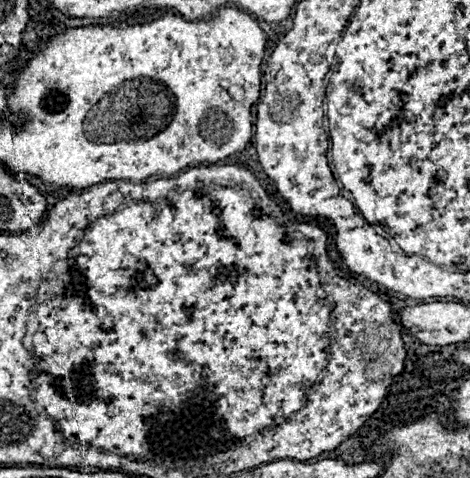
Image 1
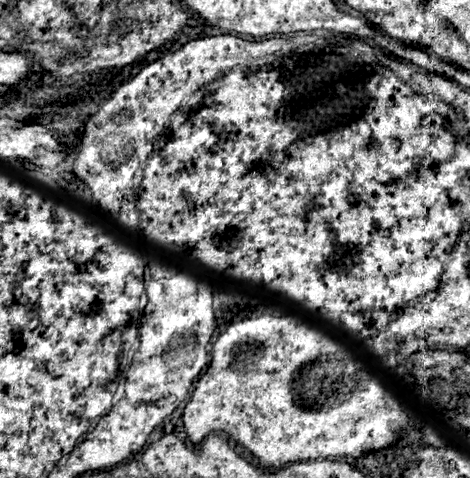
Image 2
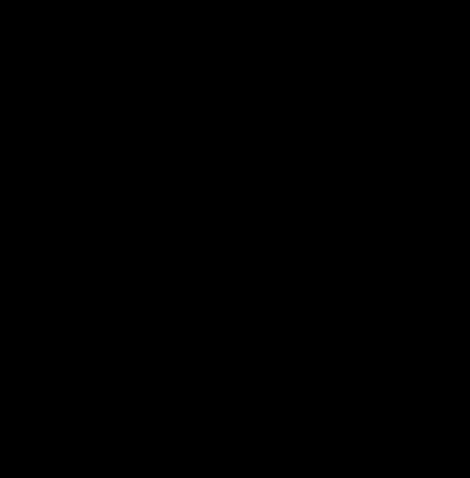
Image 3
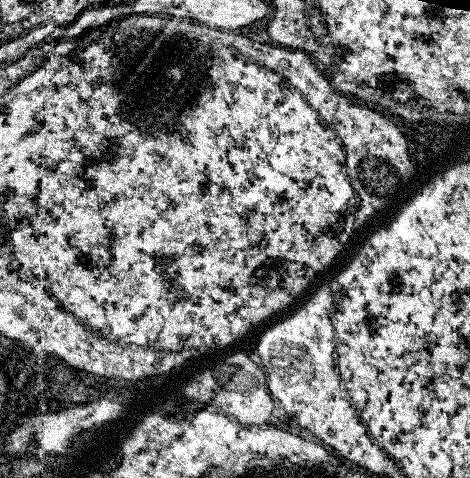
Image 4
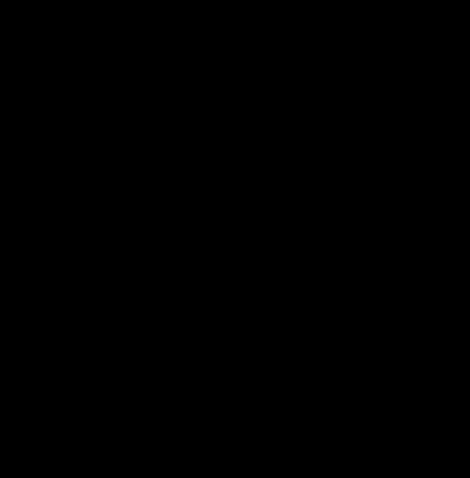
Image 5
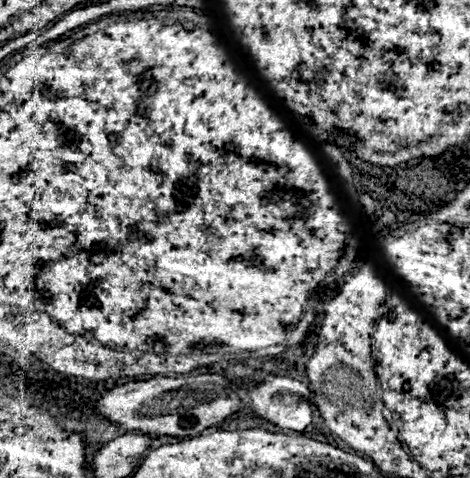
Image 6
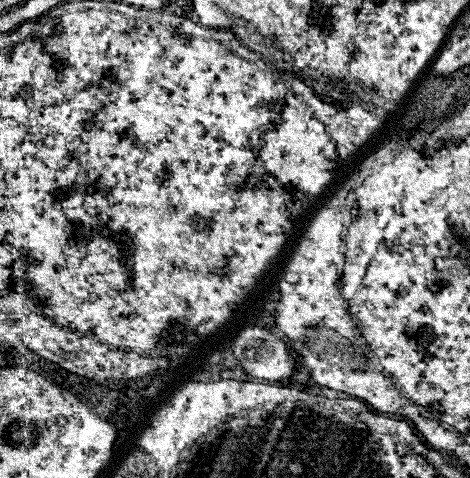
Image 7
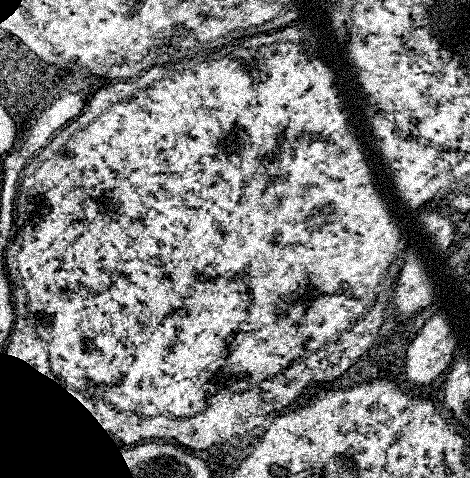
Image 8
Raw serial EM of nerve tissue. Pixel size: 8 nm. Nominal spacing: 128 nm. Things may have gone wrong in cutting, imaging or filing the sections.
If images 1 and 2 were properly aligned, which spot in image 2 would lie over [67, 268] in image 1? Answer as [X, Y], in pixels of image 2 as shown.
[398, 292]

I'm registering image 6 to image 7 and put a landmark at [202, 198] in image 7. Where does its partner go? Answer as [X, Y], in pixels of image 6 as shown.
[215, 212]

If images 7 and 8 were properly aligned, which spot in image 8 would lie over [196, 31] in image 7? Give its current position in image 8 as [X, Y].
[128, 90]

